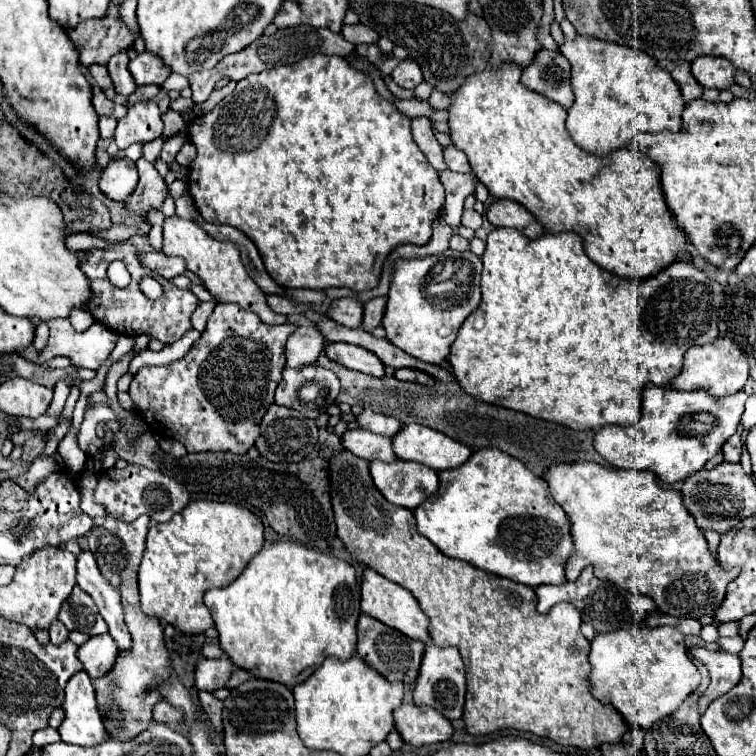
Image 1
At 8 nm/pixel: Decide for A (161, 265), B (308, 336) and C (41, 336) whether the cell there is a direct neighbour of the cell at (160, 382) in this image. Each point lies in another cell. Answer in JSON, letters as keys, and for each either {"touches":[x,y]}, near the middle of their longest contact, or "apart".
{"A":"apart","B":{"touches":[285,345]},"C":"apart"}

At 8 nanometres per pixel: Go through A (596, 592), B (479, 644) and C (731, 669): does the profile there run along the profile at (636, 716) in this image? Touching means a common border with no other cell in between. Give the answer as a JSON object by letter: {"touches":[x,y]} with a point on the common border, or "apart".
{"A":{"touches":[621,627]},"B":{"touches":[599,699]},"C":{"touches":[689,656]}}

